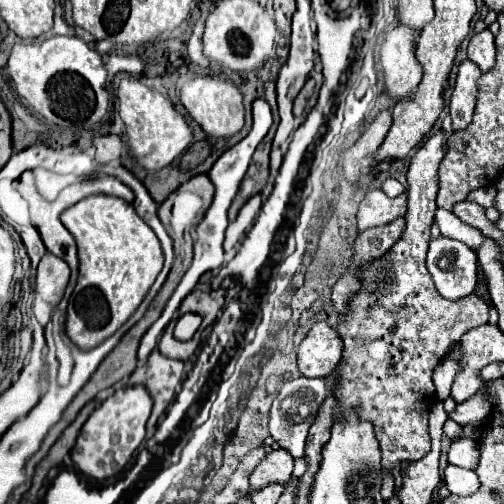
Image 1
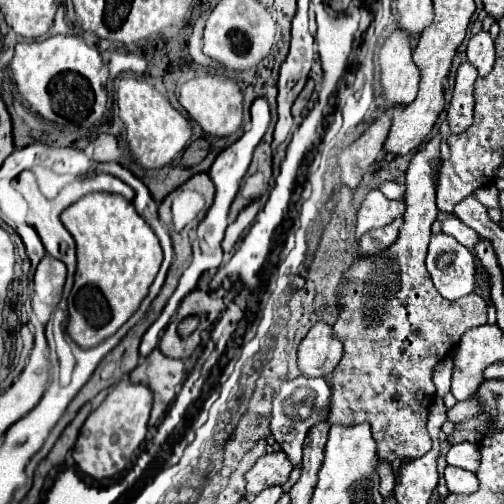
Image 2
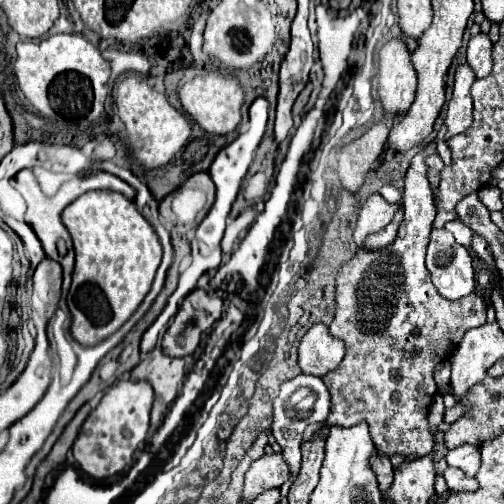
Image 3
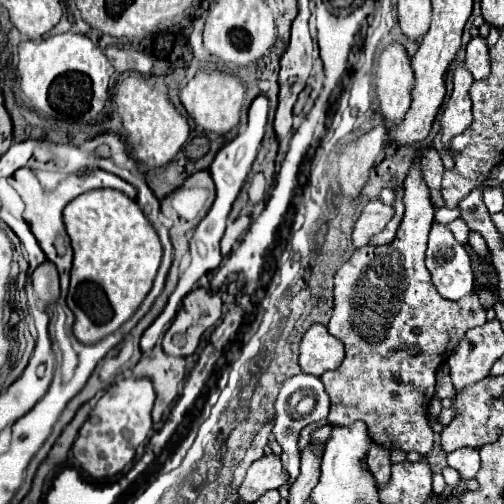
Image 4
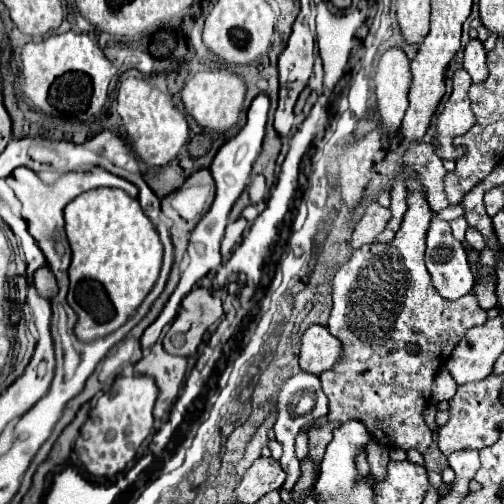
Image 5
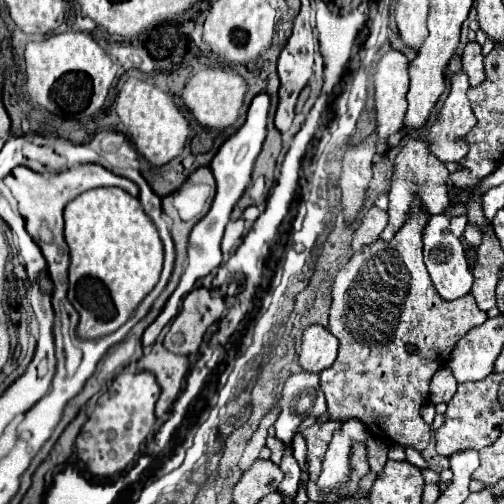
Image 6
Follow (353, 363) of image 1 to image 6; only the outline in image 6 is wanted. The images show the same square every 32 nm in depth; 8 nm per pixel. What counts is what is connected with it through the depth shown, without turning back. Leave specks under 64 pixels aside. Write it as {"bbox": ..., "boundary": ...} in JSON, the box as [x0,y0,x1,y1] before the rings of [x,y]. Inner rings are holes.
{"bbox":[300,198,488,452],"boundary":[[[414,198],[408,220],[390,242],[378,240],[354,252],[334,278],[334,302],[328,328],[320,324],[308,326],[300,350],[302,370],[314,374],[324,370],[320,382],[330,420],[346,422],[358,418],[368,426],[372,436],[380,438],[382,434],[388,442],[404,448],[410,446],[418,452],[422,452],[432,438],[430,426],[422,420],[420,410],[430,398],[434,372],[446,364],[456,342],[488,318],[486,312],[476,306],[474,296],[466,294],[456,302],[446,302],[432,288],[422,260],[422,234],[428,220],[430,214],[424,210],[422,200]]]}

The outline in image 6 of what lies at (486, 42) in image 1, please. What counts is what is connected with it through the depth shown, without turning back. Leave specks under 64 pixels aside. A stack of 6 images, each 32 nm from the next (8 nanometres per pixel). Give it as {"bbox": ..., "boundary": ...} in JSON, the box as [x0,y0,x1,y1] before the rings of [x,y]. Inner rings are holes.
{"bbox":[462,42,486,86],"boundary":[[[468,42],[462,54],[462,70],[470,76],[470,84],[476,86],[486,78],[484,70],[484,54],[478,42]]]}

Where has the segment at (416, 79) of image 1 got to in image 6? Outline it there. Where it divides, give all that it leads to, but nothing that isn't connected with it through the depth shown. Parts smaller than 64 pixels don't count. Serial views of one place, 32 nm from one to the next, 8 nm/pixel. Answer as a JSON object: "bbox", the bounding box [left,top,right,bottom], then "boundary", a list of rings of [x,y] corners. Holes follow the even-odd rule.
{"bbox":[374,52,410,138],"boundary":[[[386,52],[374,74],[374,104],[378,114],[378,136],[388,138],[402,130],[402,120],[406,114],[406,94],[410,86],[408,60],[402,52]]]}

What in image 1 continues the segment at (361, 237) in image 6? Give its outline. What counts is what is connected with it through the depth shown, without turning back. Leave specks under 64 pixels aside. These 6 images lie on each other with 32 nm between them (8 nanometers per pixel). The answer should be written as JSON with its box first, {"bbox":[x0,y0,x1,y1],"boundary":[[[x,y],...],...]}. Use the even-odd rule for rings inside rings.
{"bbox":[358,190,408,232],"boundary":[[[370,190],[358,210],[358,230],[362,232],[370,226],[388,224],[394,218],[404,216],[406,210],[408,210],[408,194],[406,192],[396,198],[390,198],[382,190]]]}

